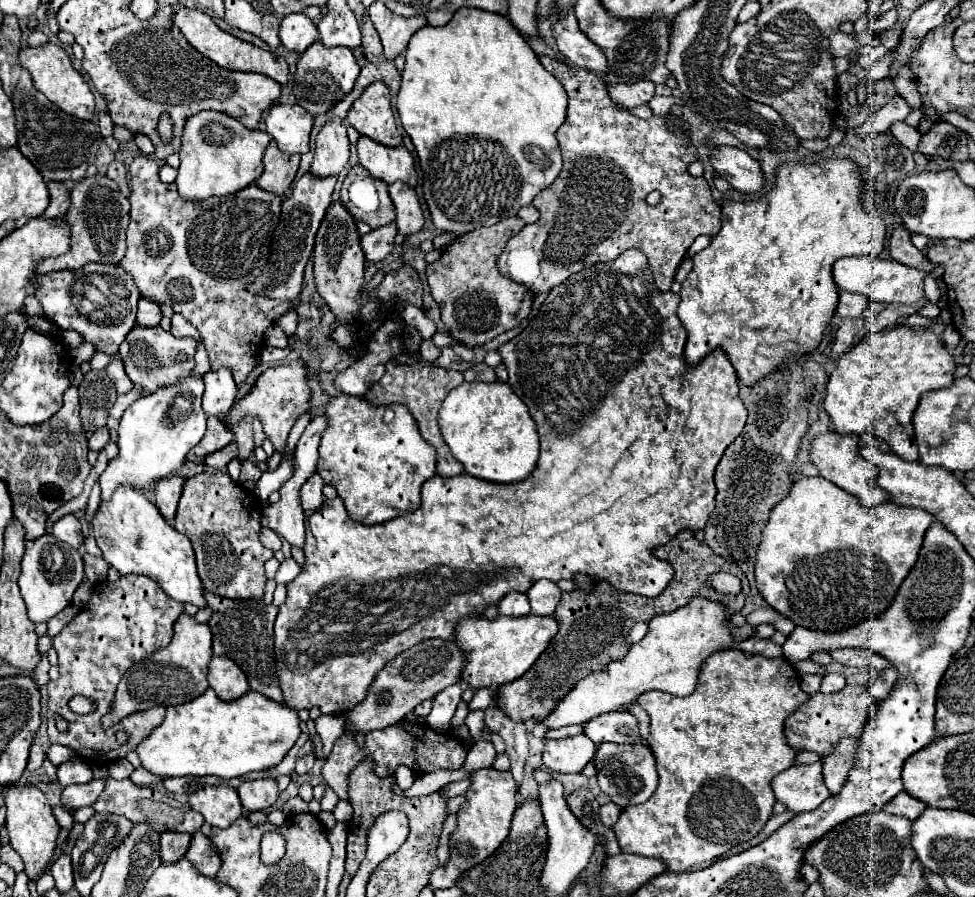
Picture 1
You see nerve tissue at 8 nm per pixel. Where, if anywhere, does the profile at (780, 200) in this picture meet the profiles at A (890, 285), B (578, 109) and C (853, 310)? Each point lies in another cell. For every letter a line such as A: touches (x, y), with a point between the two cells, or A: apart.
A: touches (845, 257)
B: touches (720, 218)
C: touches (837, 301)

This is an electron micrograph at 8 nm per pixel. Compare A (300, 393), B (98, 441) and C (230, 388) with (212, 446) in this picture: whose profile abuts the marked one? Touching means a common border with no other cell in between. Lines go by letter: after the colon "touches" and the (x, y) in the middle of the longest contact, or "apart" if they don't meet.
A: touches (225, 425)
B: apart
C: touches (215, 416)

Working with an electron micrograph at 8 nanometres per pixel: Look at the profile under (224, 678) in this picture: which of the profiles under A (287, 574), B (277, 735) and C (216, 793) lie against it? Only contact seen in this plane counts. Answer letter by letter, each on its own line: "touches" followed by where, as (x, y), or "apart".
A: apart
B: touches (225, 699)
C: apart

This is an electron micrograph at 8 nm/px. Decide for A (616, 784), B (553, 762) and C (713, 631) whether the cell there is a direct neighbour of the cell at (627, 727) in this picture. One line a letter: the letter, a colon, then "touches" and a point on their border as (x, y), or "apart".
A: touches (619, 743)
B: touches (589, 739)
C: touches (598, 715)

